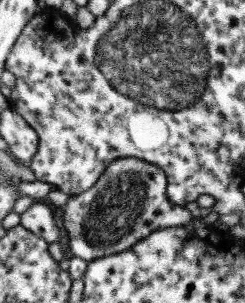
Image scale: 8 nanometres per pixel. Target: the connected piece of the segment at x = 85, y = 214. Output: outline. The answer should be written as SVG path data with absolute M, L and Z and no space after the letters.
M117 158L101 170L97 182L79 194L69 195L61 207L61 229L67 237L71 256L92 261L112 255L163 227L185 225L193 215L185 207L173 204L165 195L166 176L161 168L139 158Z

